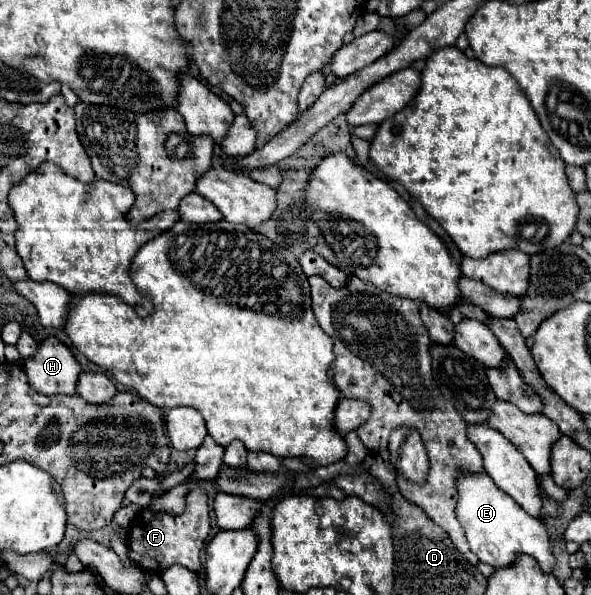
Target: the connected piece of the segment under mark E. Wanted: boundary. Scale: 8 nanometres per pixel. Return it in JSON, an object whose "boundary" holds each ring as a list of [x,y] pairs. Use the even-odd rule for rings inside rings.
{"boundary":[[[461,474],[457,488],[459,488],[457,518],[467,534],[471,550],[477,554],[481,562],[493,568],[507,568],[517,562],[519,554],[527,554],[533,560],[537,560],[543,574],[553,574],[555,556],[551,536],[541,520],[529,516],[509,494],[501,492],[487,474],[481,476]]]}

